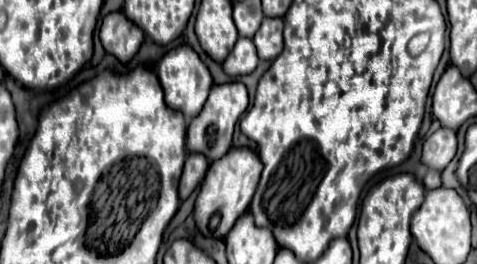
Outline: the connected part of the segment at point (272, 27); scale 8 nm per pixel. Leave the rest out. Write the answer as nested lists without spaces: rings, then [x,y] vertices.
[[[265,17],[259,31],[253,37],[259,59],[275,59],[279,51],[283,51],[283,19],[281,17]]]

